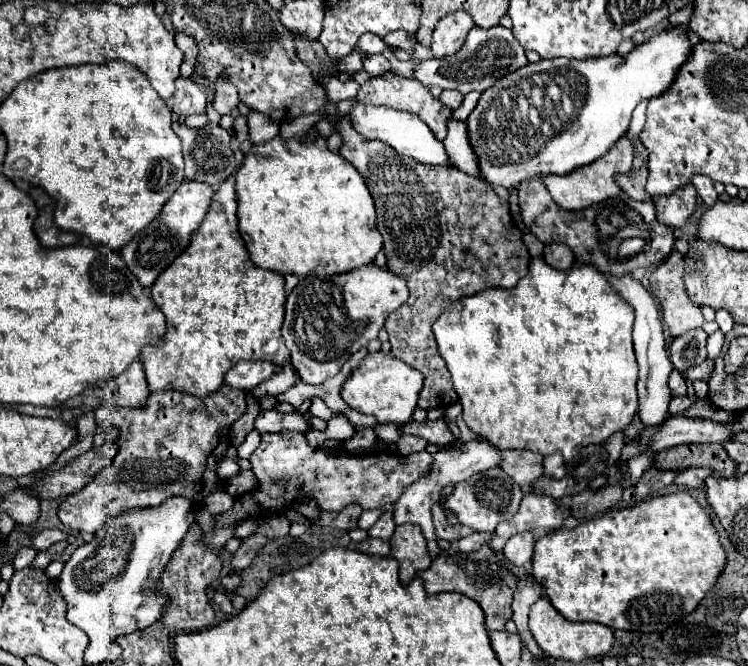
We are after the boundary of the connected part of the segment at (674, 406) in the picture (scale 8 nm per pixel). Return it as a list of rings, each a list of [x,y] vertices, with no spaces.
[[[674,397],[672,401],[670,401],[670,413],[672,415],[680,415],[682,411],[686,411],[688,407],[692,407],[692,403],[694,403],[694,399],[692,397]]]

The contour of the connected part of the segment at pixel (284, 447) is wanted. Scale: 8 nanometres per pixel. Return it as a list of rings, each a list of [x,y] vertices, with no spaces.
[[[280,431],[262,435],[258,449],[250,457],[250,463],[260,485],[254,491],[236,497],[234,509],[216,517],[218,527],[228,527],[232,523],[257,518],[268,511],[276,511],[292,503],[302,491],[314,497],[322,511],[340,511],[352,501],[360,503],[362,509],[384,507],[386,503],[394,503],[396,497],[400,497],[400,493],[412,481],[416,481],[428,471],[428,465],[432,465],[432,455],[428,451],[420,451],[410,457],[400,457],[394,451],[390,451],[390,455],[386,451],[376,451],[376,455],[368,453],[360,457],[336,457],[332,453],[324,453],[320,449],[310,447],[304,433]]]

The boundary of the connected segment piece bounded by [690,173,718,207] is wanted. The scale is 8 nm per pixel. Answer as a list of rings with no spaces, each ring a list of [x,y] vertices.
[[[698,173],[698,175],[692,175],[690,183],[696,187],[698,195],[702,197],[702,201],[704,201],[708,207],[718,201],[718,193],[716,193],[716,189],[714,189],[714,183],[712,183],[706,175],[700,175],[700,173]]]

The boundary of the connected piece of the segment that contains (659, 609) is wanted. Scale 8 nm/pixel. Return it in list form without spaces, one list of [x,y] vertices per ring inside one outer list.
[[[688,493],[650,497],[628,509],[610,509],[576,529],[550,531],[536,539],[532,575],[546,589],[552,605],[568,621],[596,621],[610,629],[664,631],[696,609],[724,571],[726,553],[704,509]]]

